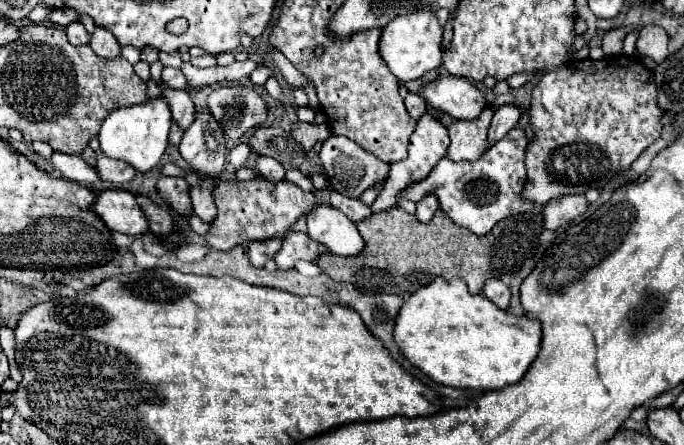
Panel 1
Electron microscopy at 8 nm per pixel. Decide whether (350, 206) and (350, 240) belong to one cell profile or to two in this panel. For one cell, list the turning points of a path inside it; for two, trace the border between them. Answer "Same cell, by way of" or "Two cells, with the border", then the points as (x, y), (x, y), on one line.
Two cells, with the border (326, 201), (333, 208), (336, 208), (337, 210), (340, 210), (343, 214), (346, 214), (347, 218), (349, 218), (351, 222), (356, 223)

